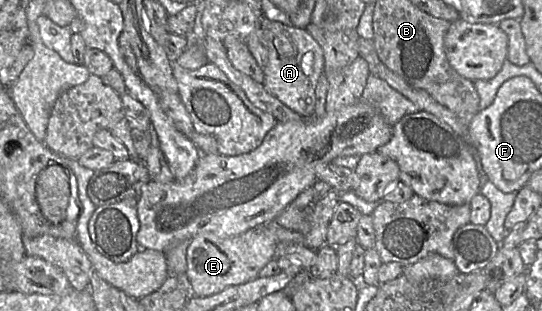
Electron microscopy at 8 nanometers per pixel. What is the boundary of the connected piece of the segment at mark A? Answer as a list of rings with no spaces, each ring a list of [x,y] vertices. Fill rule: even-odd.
[[[263,16],[260,29],[265,33],[269,50],[268,62],[263,69],[265,89],[301,117],[312,116],[316,100],[315,89],[324,72],[322,47],[306,28],[285,25]]]

